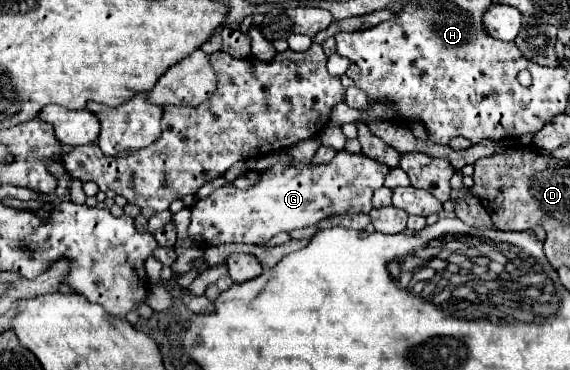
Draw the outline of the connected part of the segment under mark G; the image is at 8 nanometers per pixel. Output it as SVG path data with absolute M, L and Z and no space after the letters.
M337 153L327 165L281 165L261 173L261 179L251 189L235 189L225 185L215 189L209 197L199 199L191 207L189 237L199 245L247 243L265 245L277 233L303 229L319 223L331 215L369 213L373 191L383 187L389 167L365 155Z

